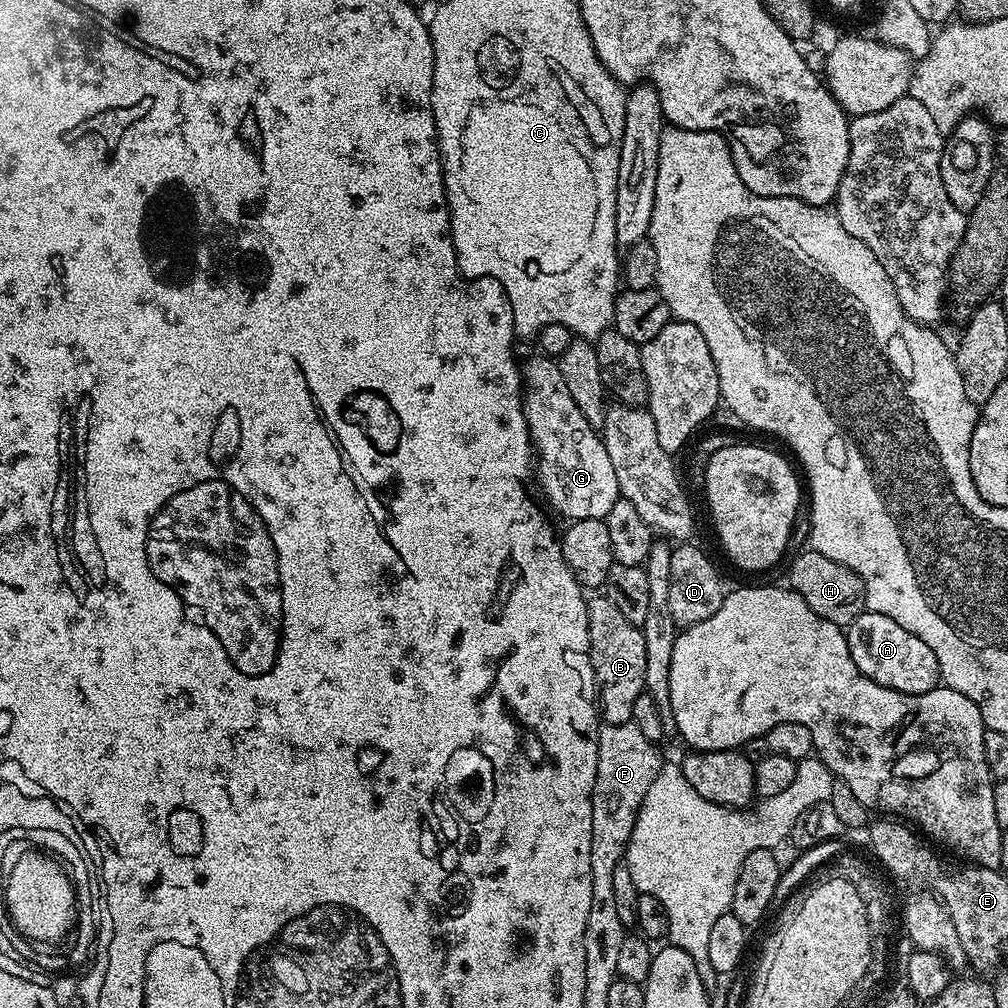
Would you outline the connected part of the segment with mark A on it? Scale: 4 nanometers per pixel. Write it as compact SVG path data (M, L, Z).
M866 610L853 624L847 625L846 635L850 654L866 678L899 692L911 692L914 696L937 687L940 667L934 650L930 650L922 638L910 634L910 630L898 626L894 618Z

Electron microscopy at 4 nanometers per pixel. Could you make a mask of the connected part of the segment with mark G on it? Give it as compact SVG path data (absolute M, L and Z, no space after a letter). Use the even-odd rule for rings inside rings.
M535 354L528 361L522 364L522 399L524 402L524 417L528 423L528 433L532 439L532 447L534 449L534 472L540 475L540 488L544 491L544 496L548 499L547 507L557 512L560 516L565 516L565 521L573 520L603 520L606 514L610 514L610 506L614 506L614 502L621 499L620 487L618 486L618 478L614 475L614 465L610 462L610 454L606 454L606 446L602 439L601 433L597 429L592 428L590 422L586 420L584 414L578 408L574 399L570 396L570 392L566 388L566 381L562 376L557 361L543 354Z

